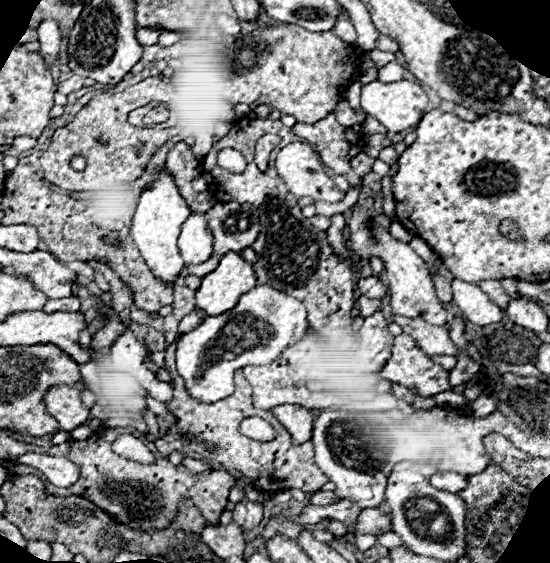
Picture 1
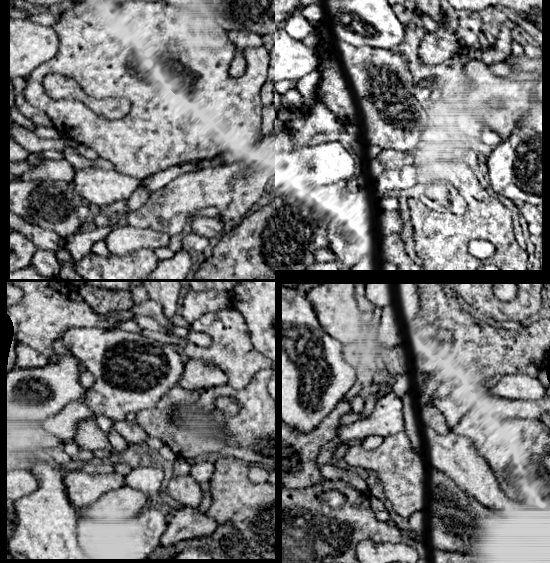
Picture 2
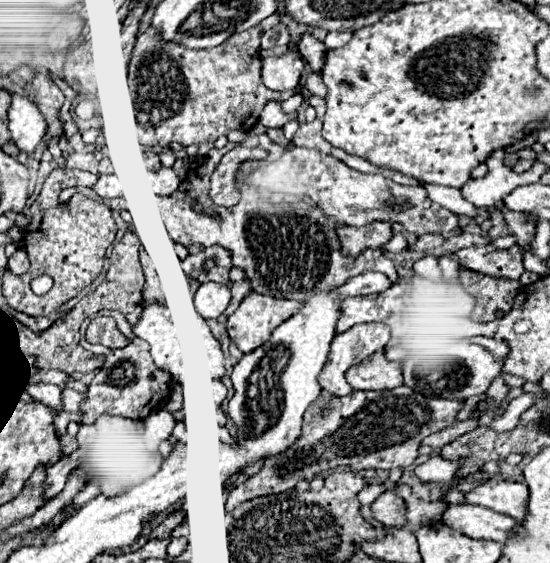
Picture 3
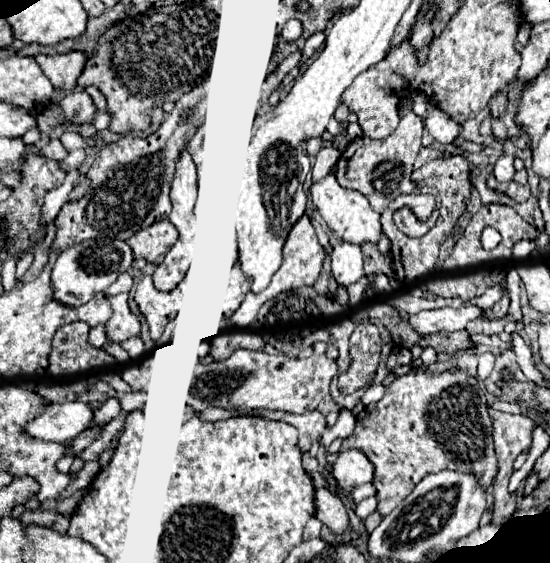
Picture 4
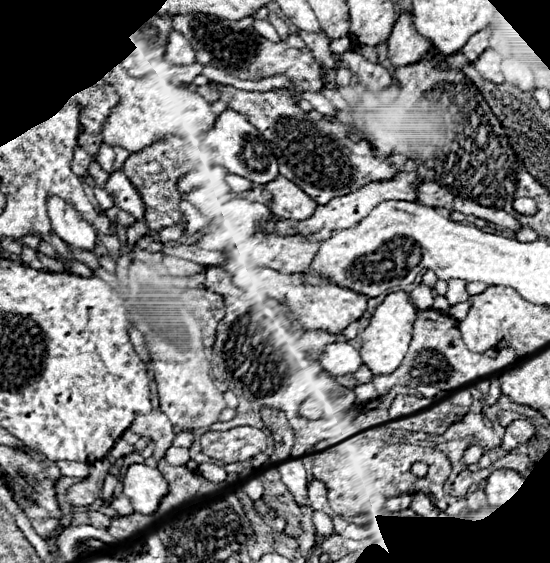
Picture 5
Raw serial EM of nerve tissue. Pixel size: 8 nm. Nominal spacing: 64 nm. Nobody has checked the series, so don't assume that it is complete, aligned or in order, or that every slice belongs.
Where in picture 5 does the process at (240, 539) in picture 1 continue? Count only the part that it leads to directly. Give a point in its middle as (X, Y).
(405, 45)

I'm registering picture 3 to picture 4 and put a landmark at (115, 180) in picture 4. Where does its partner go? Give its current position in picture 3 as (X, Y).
(389, 439)

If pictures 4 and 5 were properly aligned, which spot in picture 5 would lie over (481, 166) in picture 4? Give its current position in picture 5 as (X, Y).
(471, 432)

